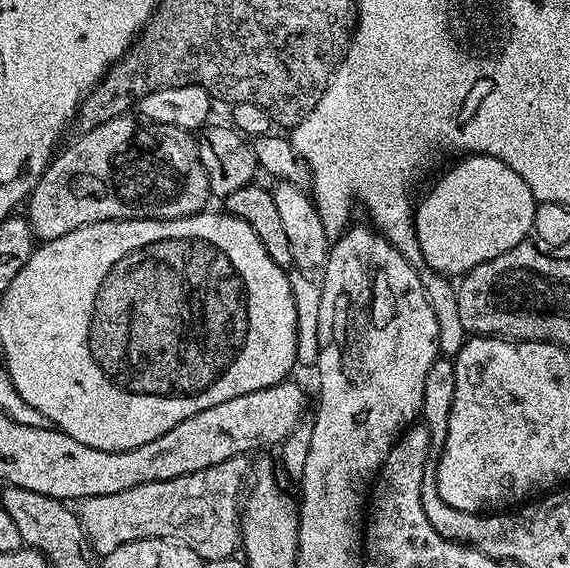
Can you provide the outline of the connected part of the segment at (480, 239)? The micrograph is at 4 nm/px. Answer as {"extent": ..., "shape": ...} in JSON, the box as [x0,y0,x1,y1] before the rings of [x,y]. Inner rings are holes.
{"extent":[414,153,535,279],"shape":[[[483,153],[463,156],[447,173],[438,177],[438,182],[431,187],[414,206],[414,234],[422,252],[422,261],[427,270],[441,273],[450,279],[461,278],[470,269],[496,255],[512,251],[521,241],[531,236],[534,228],[535,199],[528,183],[508,163],[500,163],[495,157],[485,157]]]}

